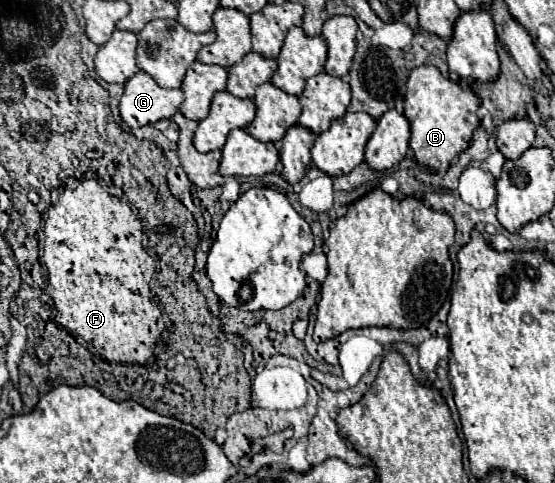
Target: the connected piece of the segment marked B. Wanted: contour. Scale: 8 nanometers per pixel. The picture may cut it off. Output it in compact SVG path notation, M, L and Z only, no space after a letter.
M436 66L414 68L406 82L404 116L410 122L410 150L416 164L444 174L452 160L468 148L478 126L478 106L480 100L472 88L460 88L460 84L444 78Z

